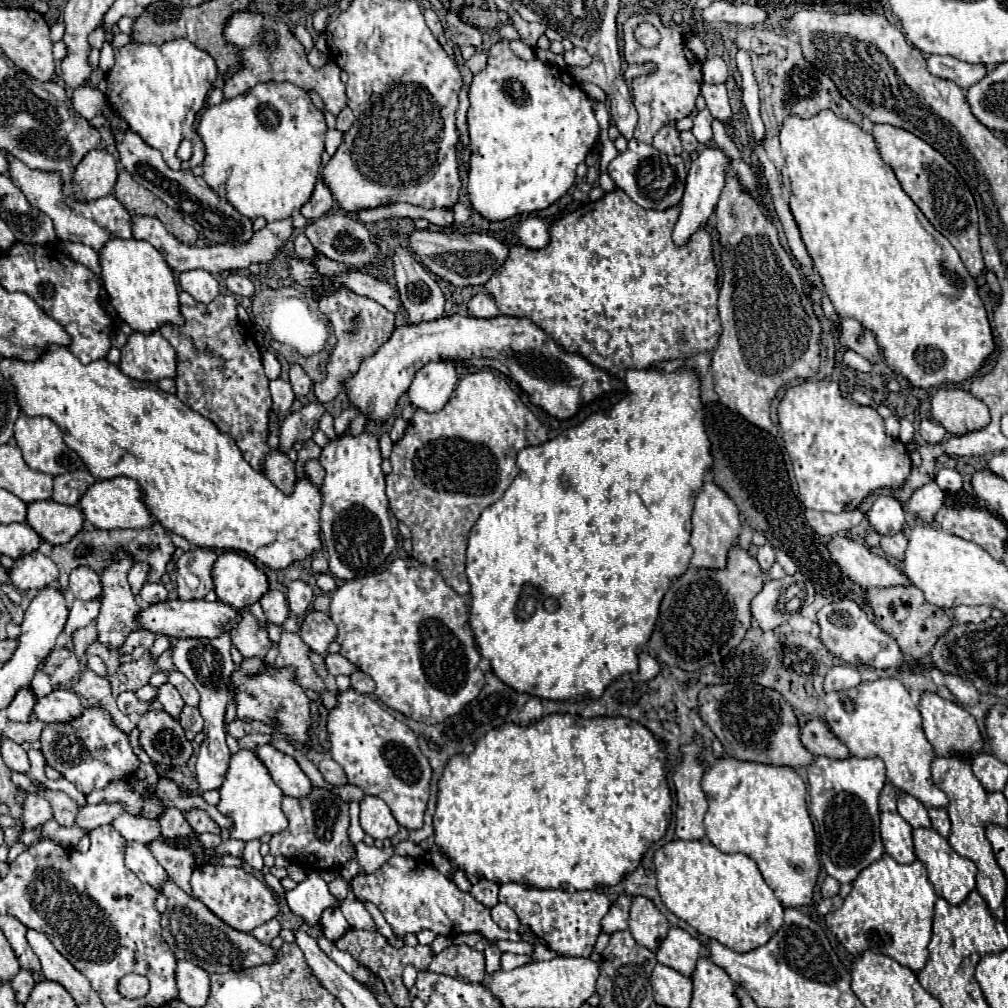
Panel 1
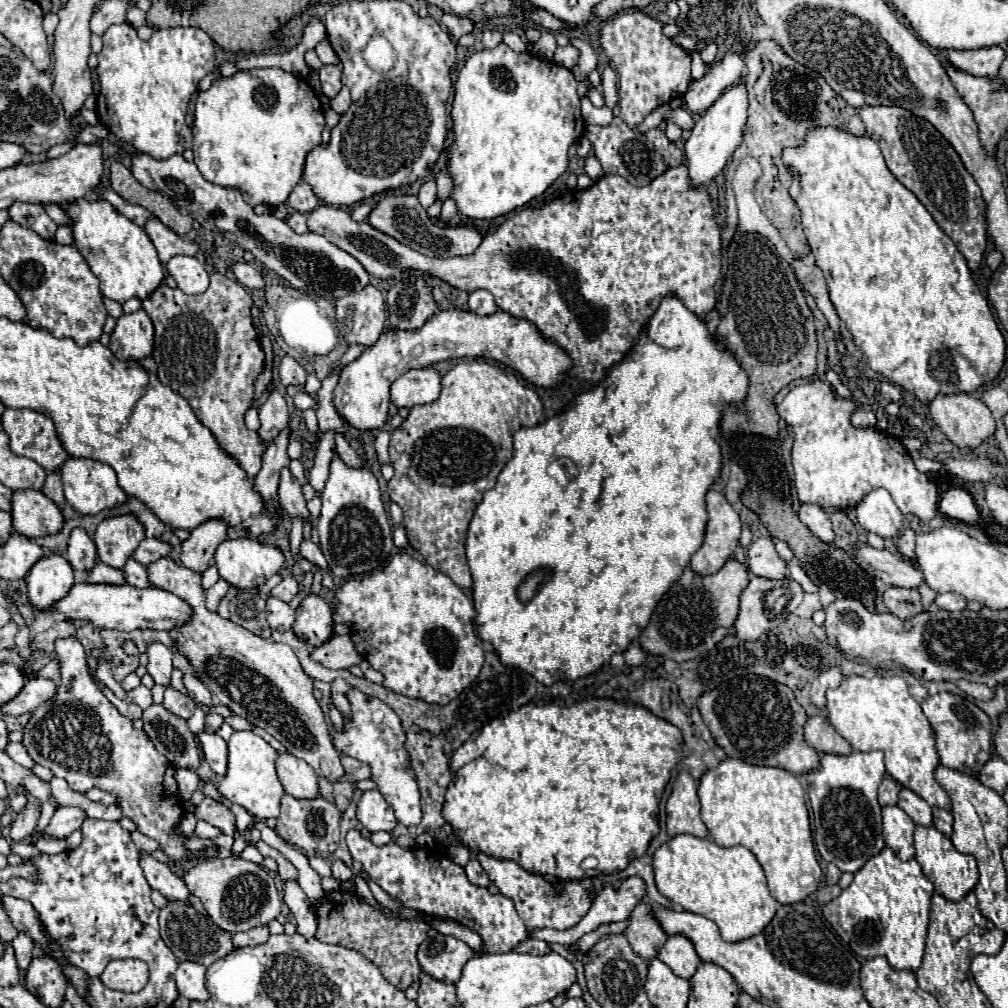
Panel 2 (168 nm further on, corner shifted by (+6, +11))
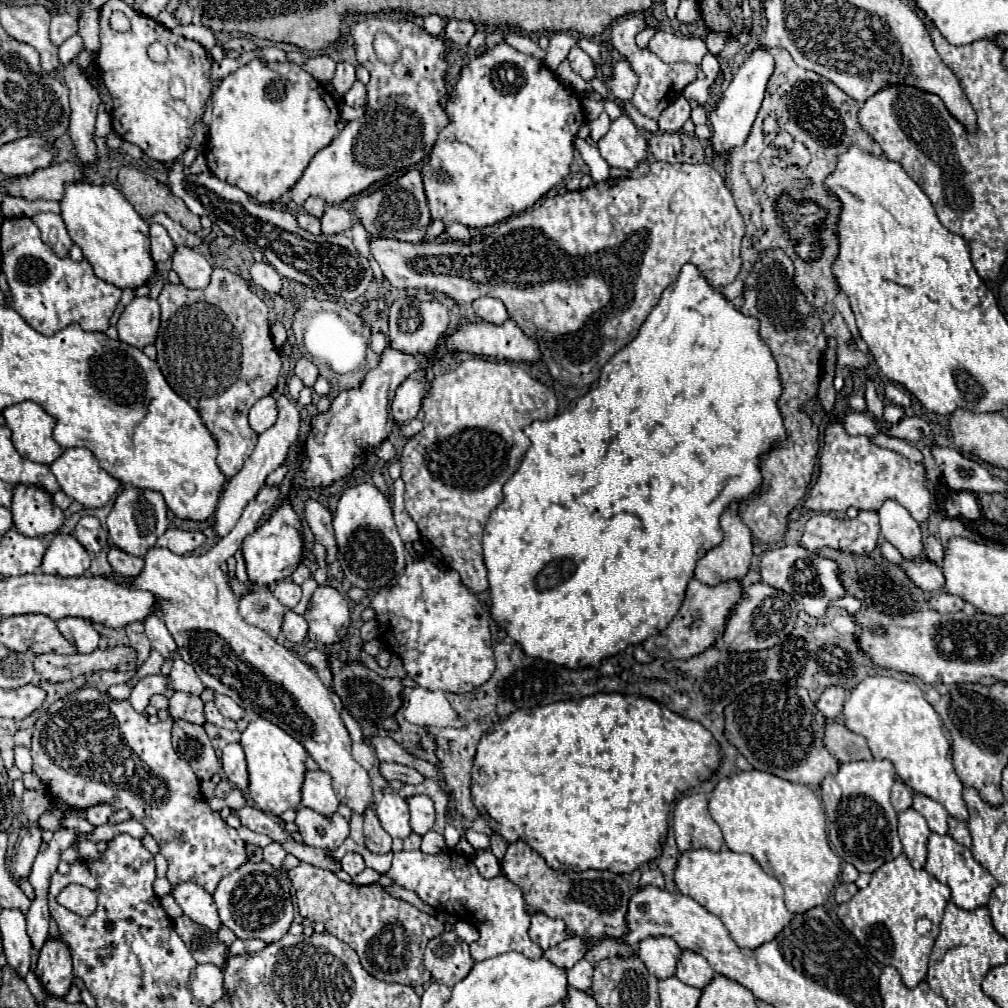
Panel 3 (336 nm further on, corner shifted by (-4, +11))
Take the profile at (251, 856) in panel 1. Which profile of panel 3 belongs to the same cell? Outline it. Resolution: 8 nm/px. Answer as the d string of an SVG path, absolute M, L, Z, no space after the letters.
M304 861L288 871L288 879L296 889L300 915L312 923L324 923L326 933L348 943L370 975L410 987L430 981L430 973L422 963L422 953L428 941L444 931L444 925L436 917L422 913L402 899L390 897L380 885L344 883L332 871Z

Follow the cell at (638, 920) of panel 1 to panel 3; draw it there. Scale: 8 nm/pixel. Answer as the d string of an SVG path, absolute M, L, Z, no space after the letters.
M646 937L638 943L638 957L658 979L674 975L680 953L682 949L672 937Z

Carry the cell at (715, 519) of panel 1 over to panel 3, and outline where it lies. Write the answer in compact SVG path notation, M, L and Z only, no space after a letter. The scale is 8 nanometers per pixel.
M726 509L720 517L720 527L724 531L722 543L718 547L710 549L698 561L696 571L694 571L694 577L706 585L718 585L728 579L742 579L750 567L750 561L752 561L752 533L750 533L748 525L738 515L732 515L730 509Z

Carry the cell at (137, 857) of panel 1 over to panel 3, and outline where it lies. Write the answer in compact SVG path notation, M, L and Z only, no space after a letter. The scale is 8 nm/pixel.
M192 883L174 885L172 897L182 907L184 915L190 917L194 923L200 923L212 931L218 931L220 917L218 917L216 905L212 901L212 895L200 889L200 885L192 885Z

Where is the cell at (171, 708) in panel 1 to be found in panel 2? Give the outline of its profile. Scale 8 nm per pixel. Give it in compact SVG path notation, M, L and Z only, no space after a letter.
M154 641L146 649L148 655L148 673L154 677L158 685L168 685L170 683L170 673L172 673L172 651Z

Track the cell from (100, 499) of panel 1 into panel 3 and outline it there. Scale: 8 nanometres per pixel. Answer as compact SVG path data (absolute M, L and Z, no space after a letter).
M76 447L76 449L66 449L52 465L50 465L54 477L60 483L60 489L72 497L74 501L78 501L80 505L84 505L86 509L100 509L104 507L120 489L120 483L108 475L104 469L100 469L98 459L94 457L94 453L90 449L84 447Z

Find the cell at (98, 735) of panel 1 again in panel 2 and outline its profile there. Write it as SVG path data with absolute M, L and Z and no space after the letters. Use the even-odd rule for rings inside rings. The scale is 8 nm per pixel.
M72 635L56 639L56 657L60 661L62 683L56 695L44 701L24 727L24 747L34 763L50 767L54 777L66 779L68 787L76 793L86 793L96 787L112 793L124 817L130 817L138 831L160 843L164 855L174 861L172 871L178 877L202 863L204 849L190 851L184 843L190 837L176 833L182 819L182 801L178 799L178 783L174 779L174 765L156 751L144 729L134 729L132 719L118 713L118 709L96 687L86 665L82 643ZM106 737L106 747L102 739Z

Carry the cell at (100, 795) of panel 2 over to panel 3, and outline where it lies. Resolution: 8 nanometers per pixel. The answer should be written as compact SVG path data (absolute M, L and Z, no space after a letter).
M94 805L94 807L86 809L86 815L88 815L88 821L98 827L98 825L104 825L108 821L112 811L114 811L112 805Z

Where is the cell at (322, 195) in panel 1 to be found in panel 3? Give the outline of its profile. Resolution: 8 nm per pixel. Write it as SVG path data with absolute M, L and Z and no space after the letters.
M308 197L306 203L302 205L302 209L314 217L322 217L324 215L324 209L326 209L326 201L320 199L320 197Z

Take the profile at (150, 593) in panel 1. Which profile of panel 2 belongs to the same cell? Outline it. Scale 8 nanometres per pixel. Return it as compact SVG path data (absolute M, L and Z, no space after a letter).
M128 559L126 565L122 567L124 571L124 577L126 577L126 583L132 585L132 587L138 587L138 589L144 589L144 587L150 587L148 583L148 577L146 577L146 567L136 563L134 559Z

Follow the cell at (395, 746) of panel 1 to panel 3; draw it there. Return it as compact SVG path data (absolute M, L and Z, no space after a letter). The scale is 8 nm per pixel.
M412 795L406 799L410 809L410 825L412 831L424 835L434 825L434 805L428 795Z

